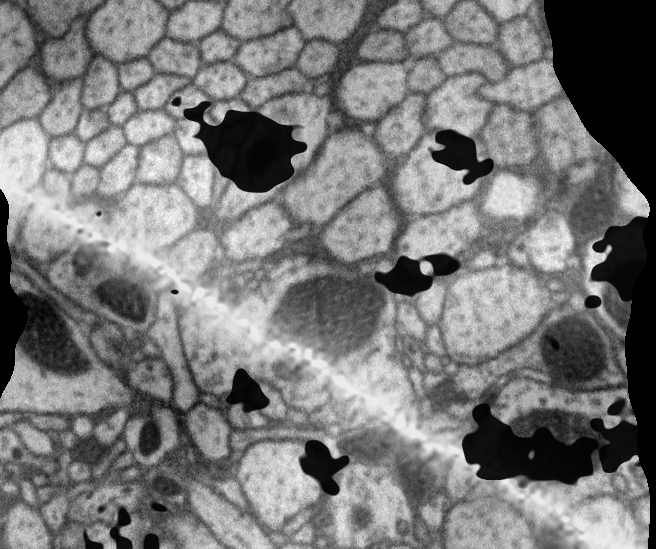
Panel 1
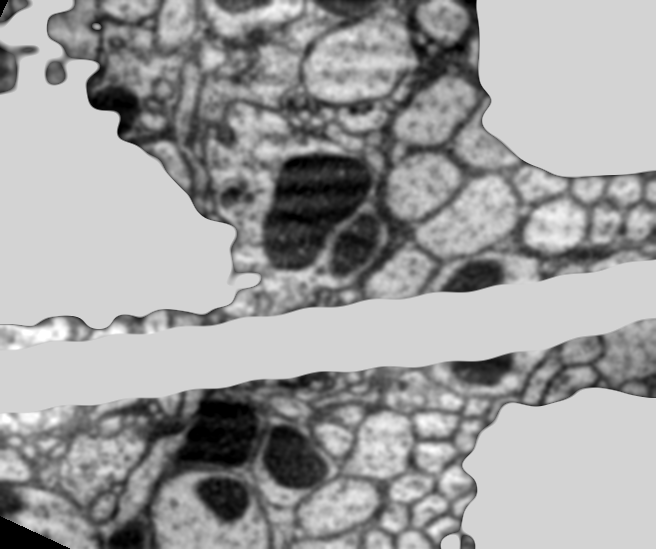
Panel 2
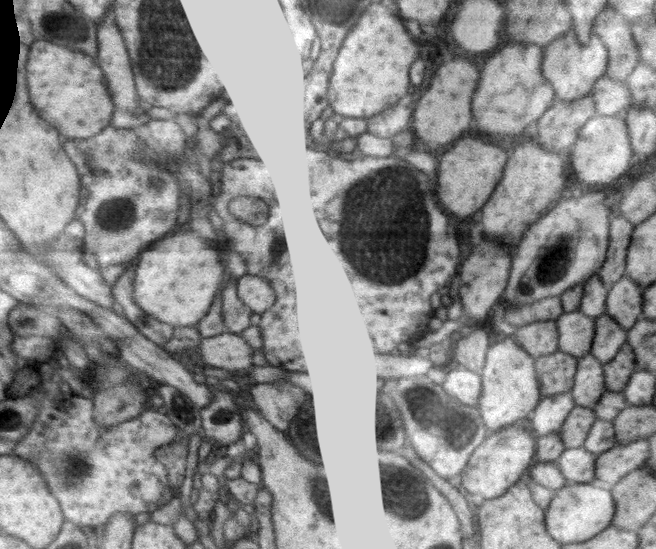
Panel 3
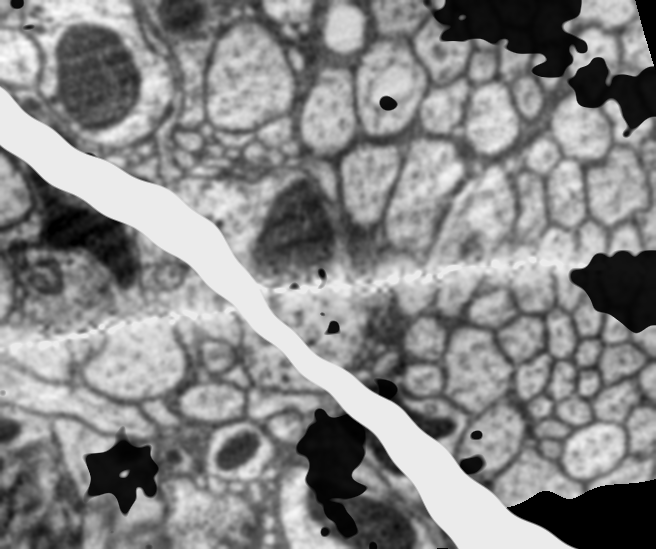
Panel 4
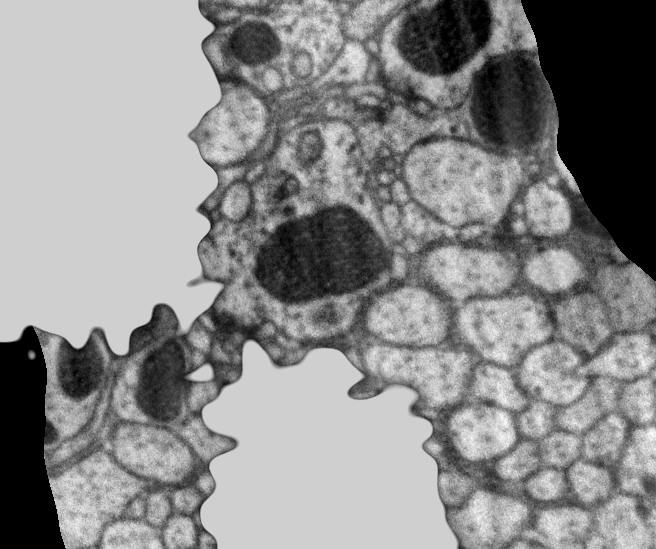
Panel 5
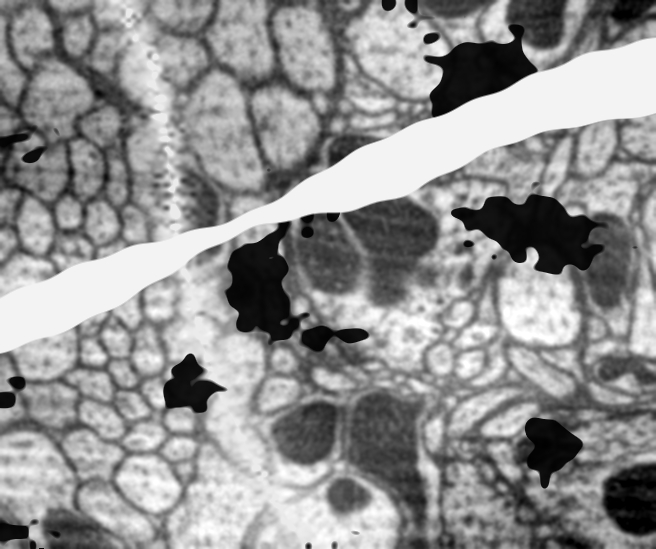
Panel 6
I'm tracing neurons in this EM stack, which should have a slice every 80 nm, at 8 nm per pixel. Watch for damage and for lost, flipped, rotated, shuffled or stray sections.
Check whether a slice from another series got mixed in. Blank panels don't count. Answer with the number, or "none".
none

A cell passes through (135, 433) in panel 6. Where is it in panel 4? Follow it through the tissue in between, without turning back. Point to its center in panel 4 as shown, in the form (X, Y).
(577, 412)

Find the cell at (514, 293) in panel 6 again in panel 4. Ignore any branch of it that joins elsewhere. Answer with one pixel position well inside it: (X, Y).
(142, 360)

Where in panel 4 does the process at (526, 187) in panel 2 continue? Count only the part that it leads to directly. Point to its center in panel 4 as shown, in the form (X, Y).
(442, 112)

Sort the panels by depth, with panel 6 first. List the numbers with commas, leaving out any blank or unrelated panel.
6, 2, 5, 3, 1, 4

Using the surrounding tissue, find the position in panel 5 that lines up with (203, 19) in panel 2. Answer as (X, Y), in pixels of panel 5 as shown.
(378, 39)

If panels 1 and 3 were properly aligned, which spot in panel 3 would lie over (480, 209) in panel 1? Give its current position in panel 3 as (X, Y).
(466, 65)

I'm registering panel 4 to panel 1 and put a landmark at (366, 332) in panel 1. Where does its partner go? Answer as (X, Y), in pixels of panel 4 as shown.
(274, 201)

